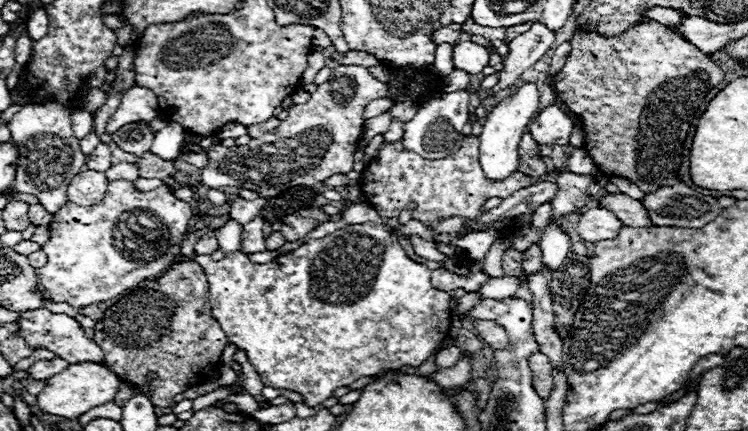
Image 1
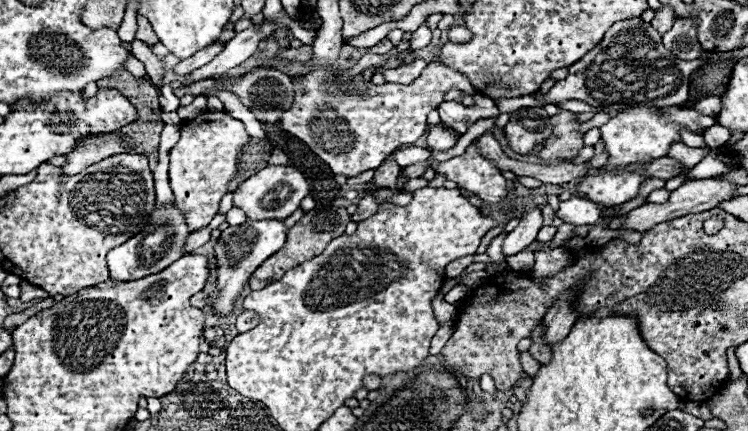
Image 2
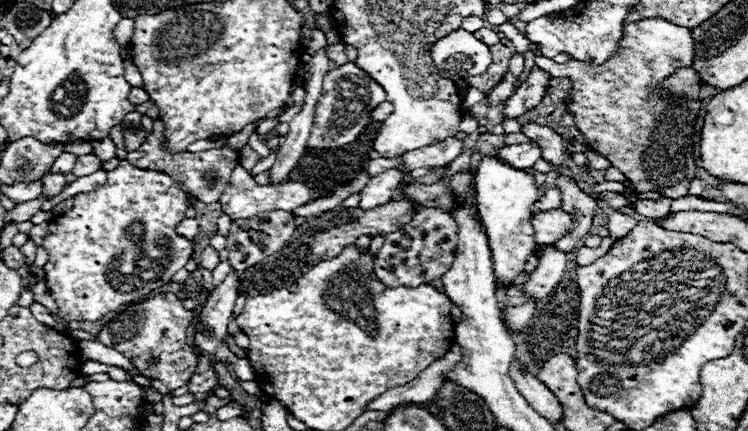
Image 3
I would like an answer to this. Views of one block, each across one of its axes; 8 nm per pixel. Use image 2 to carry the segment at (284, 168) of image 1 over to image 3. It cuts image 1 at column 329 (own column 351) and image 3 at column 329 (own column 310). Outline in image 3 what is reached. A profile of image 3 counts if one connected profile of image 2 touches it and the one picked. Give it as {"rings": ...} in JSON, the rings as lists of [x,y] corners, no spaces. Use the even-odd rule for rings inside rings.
{"rings":[[[354,62],[330,70],[322,82],[322,96],[314,112],[314,124],[306,146],[314,150],[322,150],[322,148],[330,150],[330,148],[342,148],[346,144],[354,144],[358,136],[364,132],[364,128],[368,126],[372,110],[384,100],[386,96],[382,86],[374,82],[370,74],[360,70]]]}

